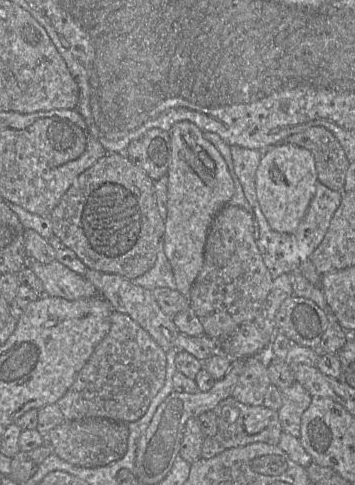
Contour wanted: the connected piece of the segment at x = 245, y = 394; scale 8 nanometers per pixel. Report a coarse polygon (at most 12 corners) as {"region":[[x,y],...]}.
{"region":[[265,355],[244,359],[231,396],[261,406],[270,385]]}

